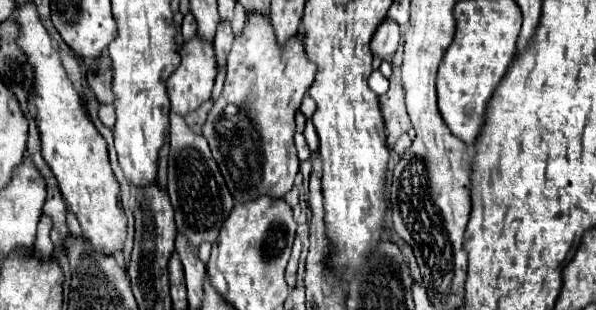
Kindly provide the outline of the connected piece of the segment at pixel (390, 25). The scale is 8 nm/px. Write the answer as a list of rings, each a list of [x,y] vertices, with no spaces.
[[[385,17],[379,23],[379,27],[375,29],[373,39],[371,39],[371,51],[373,51],[373,55],[377,55],[381,59],[385,59],[387,55],[393,55],[395,49],[397,49],[399,37],[401,37],[399,25],[393,19]]]

